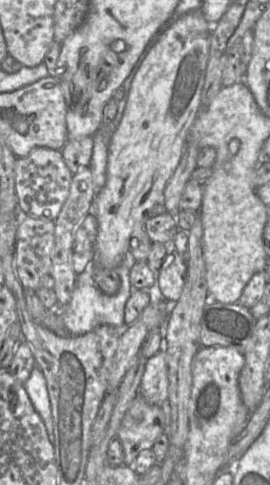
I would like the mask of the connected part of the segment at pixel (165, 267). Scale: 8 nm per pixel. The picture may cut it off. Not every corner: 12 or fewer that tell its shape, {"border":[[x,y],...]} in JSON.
{"border":[[170,248],[157,273],[158,294],[179,300],[185,283],[184,257]]}

